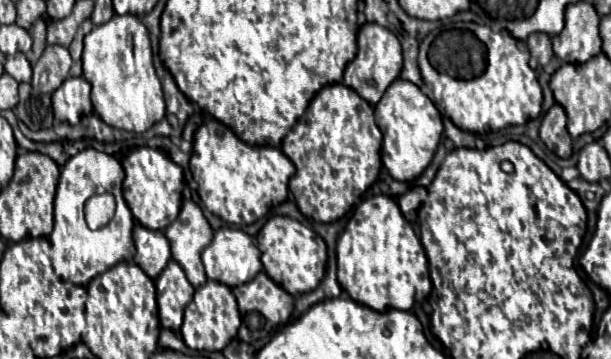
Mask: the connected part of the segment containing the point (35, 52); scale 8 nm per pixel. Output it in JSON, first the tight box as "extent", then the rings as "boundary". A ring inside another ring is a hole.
{"extent":[26,19,46,65],"boundary":[[[38,19],[30,27],[29,33],[32,36],[32,48],[26,53],[26,57],[33,65],[38,61],[44,51],[44,47],[46,47],[46,23],[44,23],[44,19]]]}

